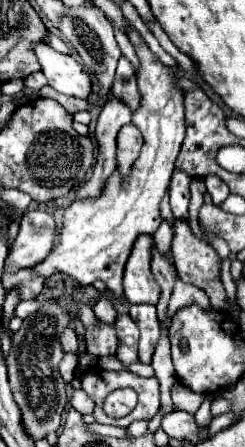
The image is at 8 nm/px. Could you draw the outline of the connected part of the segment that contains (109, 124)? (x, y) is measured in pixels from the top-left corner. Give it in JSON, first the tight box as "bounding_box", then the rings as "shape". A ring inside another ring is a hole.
{"bounding_box":[76,98,132,198],"shape":[[[108,98],[96,126],[96,140],[98,140],[98,160],[94,164],[94,172],[88,182],[82,184],[76,198],[88,198],[96,196],[108,176],[116,170],[116,134],[118,130],[130,122],[132,110],[124,106],[120,98]]]}

